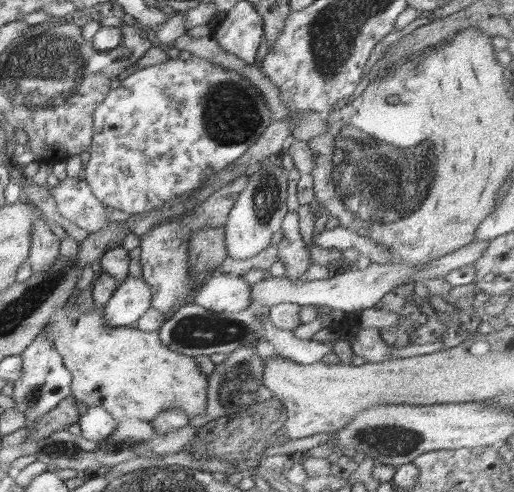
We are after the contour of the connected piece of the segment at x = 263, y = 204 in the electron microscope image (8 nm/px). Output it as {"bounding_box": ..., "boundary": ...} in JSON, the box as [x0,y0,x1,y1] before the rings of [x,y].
{"bounding_box":[224,159,289,259],"boundary":[[[265,159],[261,170],[248,178],[247,187],[241,191],[233,208],[229,211],[228,221],[224,224],[225,243],[228,256],[246,259],[268,248],[272,236],[280,231],[287,210],[286,194],[289,171],[277,159]]]}

